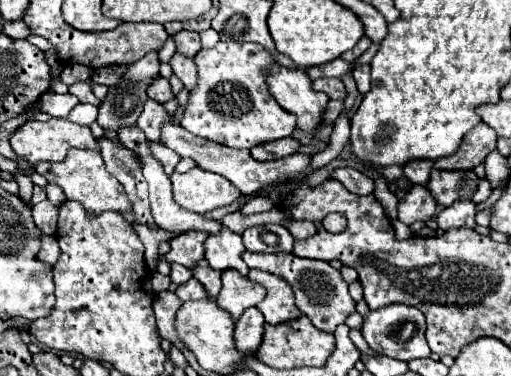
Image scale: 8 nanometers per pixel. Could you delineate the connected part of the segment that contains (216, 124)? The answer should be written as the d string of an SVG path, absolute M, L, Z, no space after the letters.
M218 42L210 50L194 56L198 66L198 84L190 92L182 126L202 138L230 146L252 148L256 144L286 138L296 128L296 116L286 112L268 92L262 68L274 64L274 58L260 46L250 42Z

